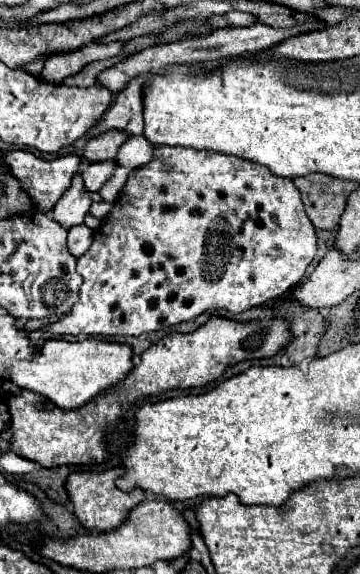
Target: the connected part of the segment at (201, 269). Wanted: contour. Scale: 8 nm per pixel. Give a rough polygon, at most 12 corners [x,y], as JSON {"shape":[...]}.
{"shape":[[155,147],[29,337],[137,337],[295,287],[289,177]]}

